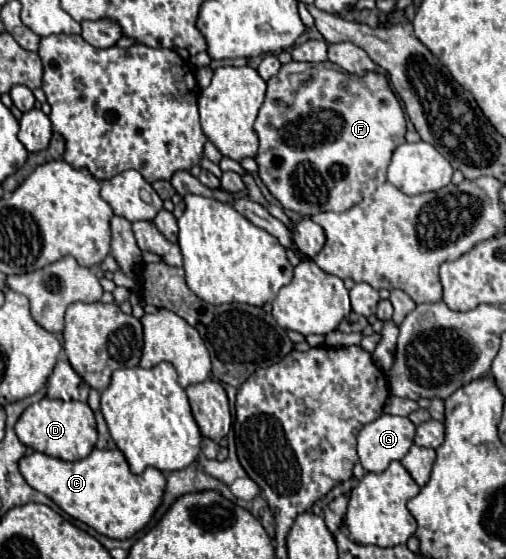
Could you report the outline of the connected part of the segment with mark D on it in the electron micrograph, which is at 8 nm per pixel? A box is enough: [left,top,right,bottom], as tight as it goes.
[16,398,96,460]

